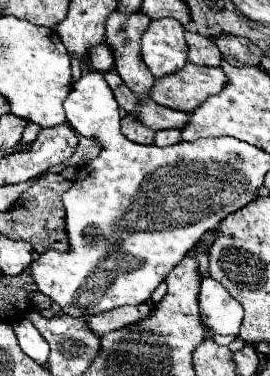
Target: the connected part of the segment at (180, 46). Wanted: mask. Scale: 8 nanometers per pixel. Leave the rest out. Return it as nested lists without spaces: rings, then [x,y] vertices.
[[[153,20],[143,32],[141,58],[155,78],[177,72],[187,62],[185,28],[177,20]]]

